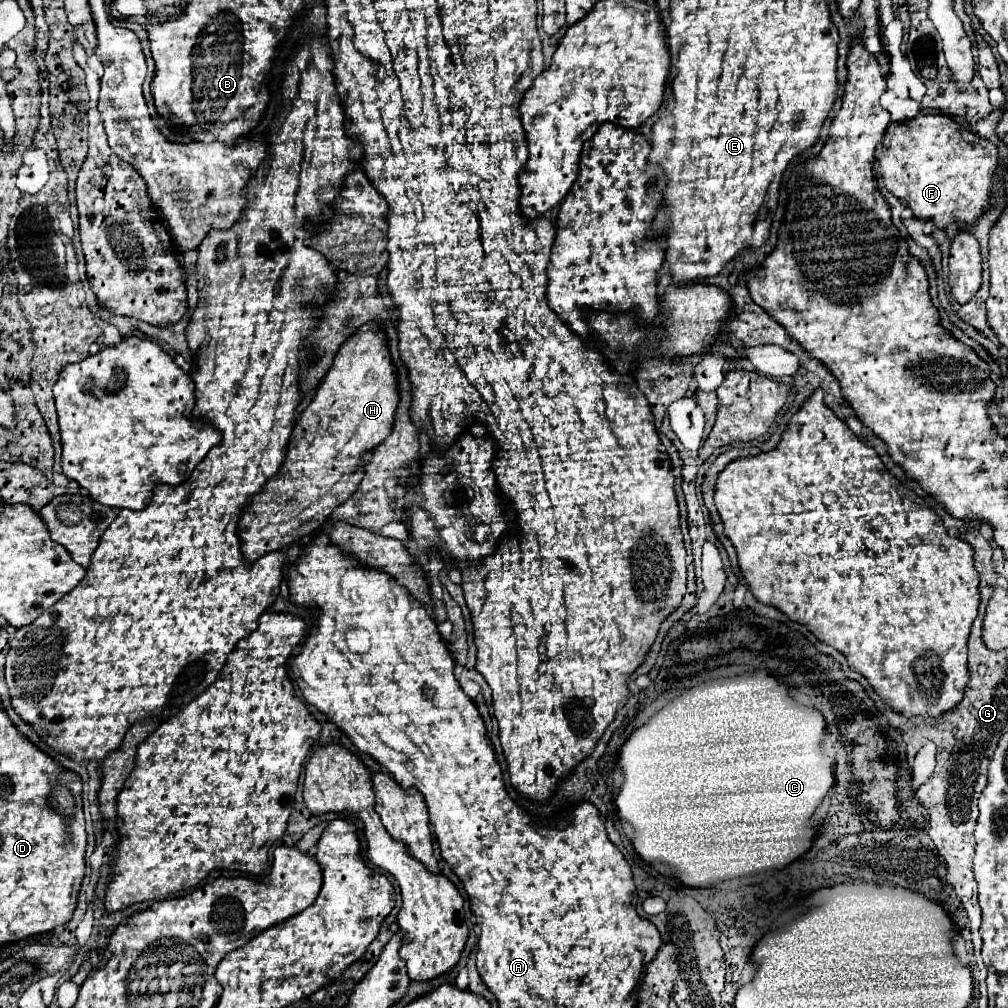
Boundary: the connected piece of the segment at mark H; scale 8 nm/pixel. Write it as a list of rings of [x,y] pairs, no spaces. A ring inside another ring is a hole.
[[[366,323],[360,327],[338,351],[334,365],[318,385],[318,391],[310,405],[302,411],[290,439],[290,451],[280,467],[280,471],[266,481],[262,491],[252,497],[246,505],[240,523],[238,523],[238,537],[242,543],[242,553],[246,561],[256,561],[262,555],[288,547],[290,543],[300,543],[316,529],[320,529],[326,519],[330,517],[332,509],[344,503],[362,481],[364,475],[364,461],[362,457],[378,443],[382,443],[396,419],[396,409],[400,405],[400,391],[398,391],[398,375],[394,375],[394,363],[388,349],[388,337],[378,323]]]

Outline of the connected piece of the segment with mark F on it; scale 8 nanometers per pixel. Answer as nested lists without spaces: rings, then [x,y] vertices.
[[[918,113],[906,123],[890,123],[876,159],[886,189],[898,199],[906,199],[916,217],[932,219],[938,227],[952,221],[974,223],[990,205],[988,195],[998,165],[998,149],[948,115]]]

